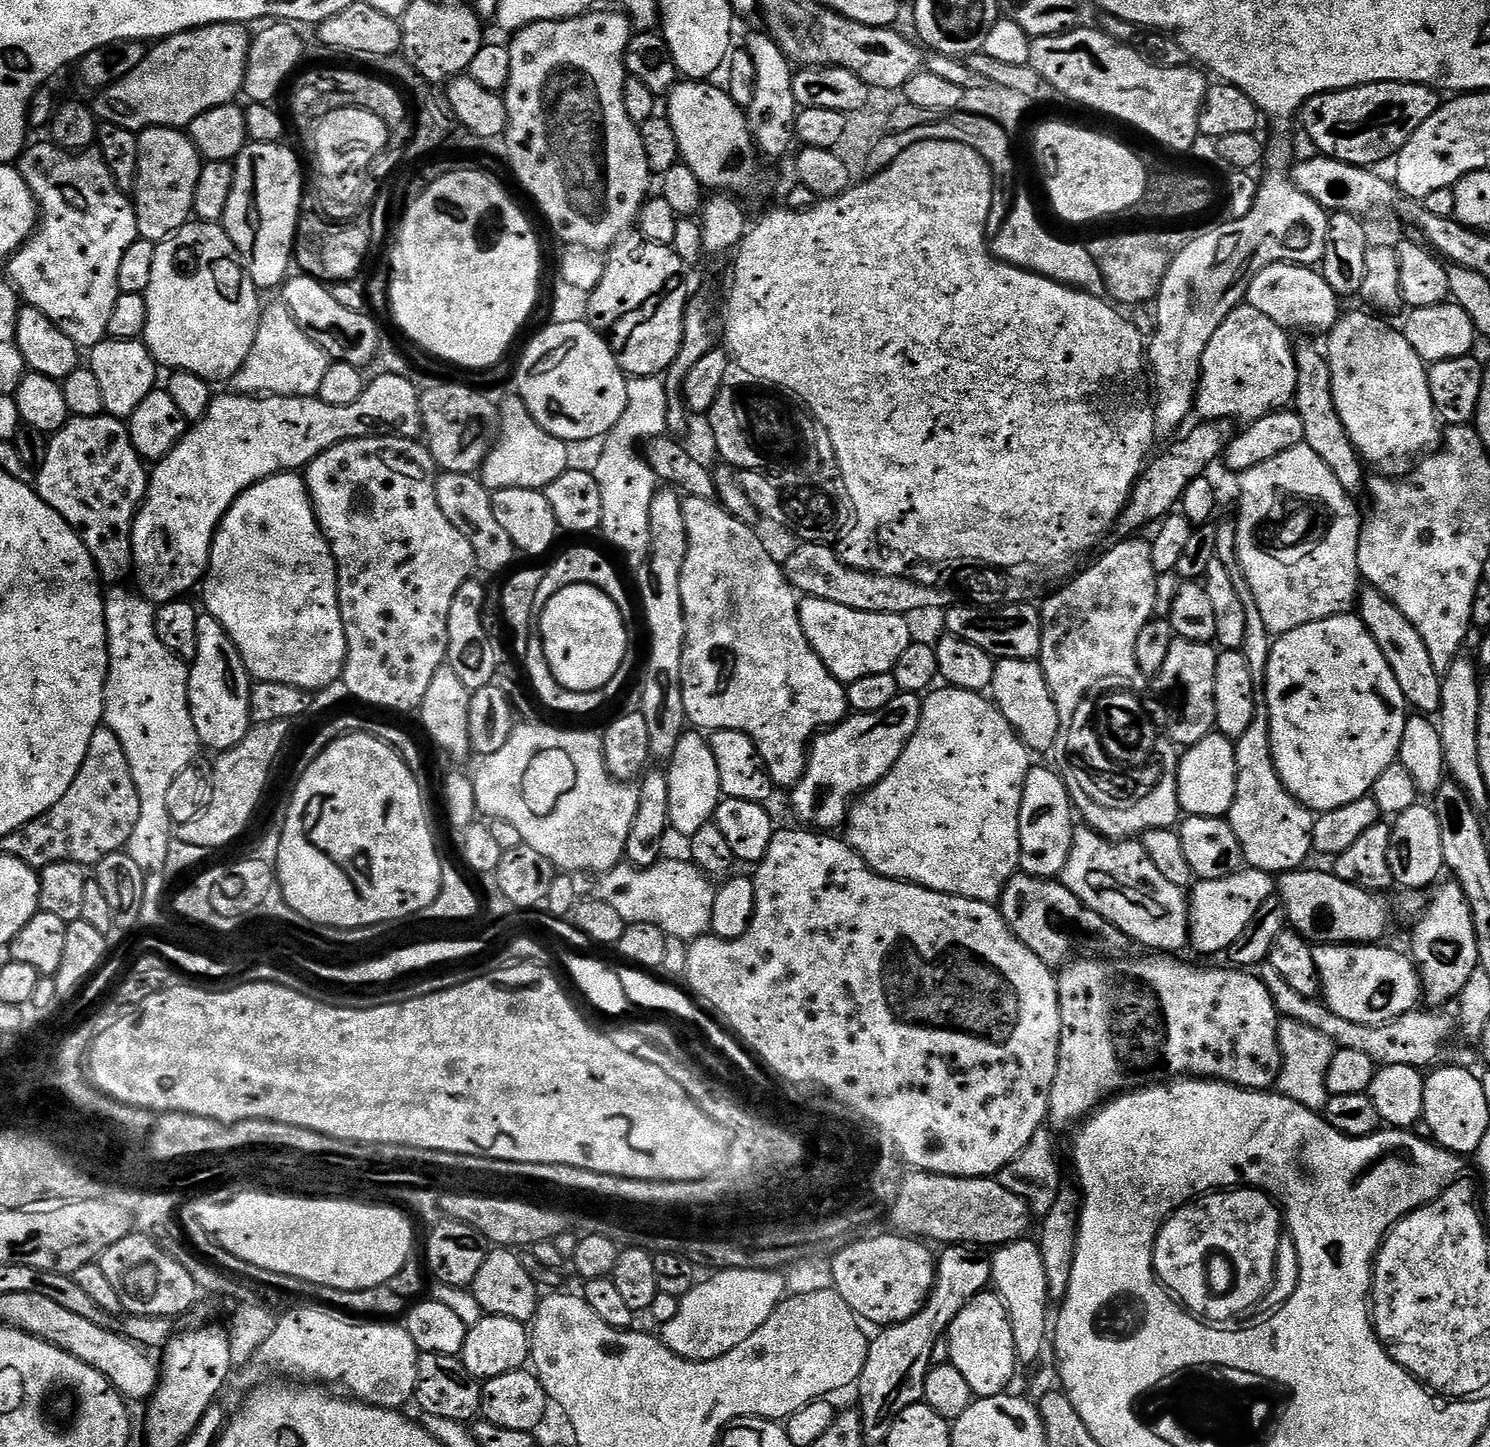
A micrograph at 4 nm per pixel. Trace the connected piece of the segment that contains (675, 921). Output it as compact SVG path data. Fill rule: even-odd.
M661 858L649 868L636 868L621 862L599 877L598 899L610 902L625 924L650 922L661 928L673 941L691 942L705 935L712 926L716 888L695 864L684 860Z

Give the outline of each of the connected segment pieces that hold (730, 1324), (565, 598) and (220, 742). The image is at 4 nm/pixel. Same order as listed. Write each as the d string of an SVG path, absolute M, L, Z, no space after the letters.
M768 1266L760 1269L726 1268L713 1271L705 1280L703 1277L690 1294L680 1297L678 1314L674 1314L673 1320L662 1325L664 1345L687 1360L713 1360L734 1350L734 1346L742 1346L742 1342L746 1342L746 1338L774 1314L789 1291L785 1273L771 1272L770 1269Z
M575 584L566 586L566 590L558 590L558 594L546 602L546 610L538 622L540 643L556 681L571 692L593 692L621 675L620 667L628 656L628 628L624 620L625 613L620 612L618 606L614 606L614 602L610 602L604 591L594 584Z
M201 614L198 618L198 654L190 661L188 669L188 708L192 711L194 718L194 730L205 749L213 748L213 753L219 754L238 746L238 742L246 738L248 729L253 725L250 710L253 683L230 634L226 634L222 622L218 622L213 616Z

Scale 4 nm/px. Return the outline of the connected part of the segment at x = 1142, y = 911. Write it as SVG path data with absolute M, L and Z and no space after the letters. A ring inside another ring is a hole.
M1089 826L1077 827L1072 834L1072 849L1070 850L1070 858L1066 862L1064 871L1062 873L1062 882L1064 885L1083 902L1084 907L1094 910L1094 914L1098 914L1102 918L1106 918L1106 922L1110 922L1118 930L1122 930L1122 934L1126 934L1129 941L1140 944L1145 944L1145 949L1155 950L1160 954L1180 954L1180 951L1190 944L1190 896L1185 889L1174 886L1174 882L1168 881L1162 875L1162 870L1158 870L1158 866L1154 866L1154 862L1150 862L1150 858L1146 854L1143 843L1140 842L1113 842L1105 836L1100 835Z

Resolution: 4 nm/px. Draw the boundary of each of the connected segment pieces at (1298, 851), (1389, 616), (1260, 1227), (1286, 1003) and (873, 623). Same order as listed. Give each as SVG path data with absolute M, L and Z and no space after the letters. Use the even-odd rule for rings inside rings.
M1235 519L1219 521L1216 524L1216 533L1217 559L1229 571L1230 578L1233 579L1234 590L1237 591L1243 609L1246 610L1246 635L1240 651L1247 659L1253 675L1256 706L1254 722L1250 722L1250 727L1246 729L1246 734L1242 734L1242 738L1234 741L1236 746L1236 793L1226 819L1242 846L1245 861L1251 867L1273 874L1292 872L1301 867L1307 861L1304 859L1312 852L1314 816L1309 809L1299 804L1289 794L1274 766L1272 743L1270 742L1270 722L1268 721L1267 680L1265 678L1272 636L1266 630L1261 611L1254 599L1254 592L1250 589L1250 584L1241 569L1236 548Z
M1371 586L1365 587L1358 597L1358 615L1374 642L1378 642L1378 650L1382 650L1386 662L1390 662L1390 670L1394 670L1394 678L1398 678L1398 686L1402 686L1409 709L1420 714L1439 713L1442 674L1434 670L1430 650L1426 650L1426 642L1422 642L1422 634L1410 626L1410 618L1406 618L1406 614L1402 614L1402 610L1398 610L1390 598Z
M1243 1186L1235 1190L1217 1190L1177 1208L1164 1221L1160 1233L1156 1235L1152 1268L1156 1271L1156 1279L1183 1307L1196 1308L1196 1312L1204 1312L1204 1316L1216 1316L1216 1320L1224 1320L1224 1316L1236 1316L1236 1312L1244 1312L1244 1288L1260 1288L1260 1292L1264 1292L1264 1288L1268 1288L1268 1280L1275 1282L1281 1237L1282 1212L1277 1201L1268 1193ZM1211 1256L1225 1256L1232 1263L1230 1275L1236 1282L1236 1288L1232 1288L1232 1296L1215 1296L1210 1290L1212 1278L1208 1259Z
M1268 959L1256 966L1256 974L1270 990L1274 998L1277 1012L1291 1020L1302 1021L1304 1025L1313 1026L1320 1033L1326 1034L1337 1047L1359 1050L1366 1054L1375 1065L1410 1065L1411 1068L1425 1069L1431 1067L1446 1038L1457 1031L1458 1021L1453 1014L1428 1014L1423 1010L1407 1012L1388 1024L1377 1027L1362 1026L1354 1022L1347 1022L1344 1018L1334 1015L1321 1001L1298 994L1283 980L1282 974L1275 969Z
M813 596L801 599L800 625L812 649L822 658L832 677L847 686L866 674L886 674L896 667L913 641L903 616L894 614L870 614L862 610L850 610L850 606L838 606L838 602L826 602Z

